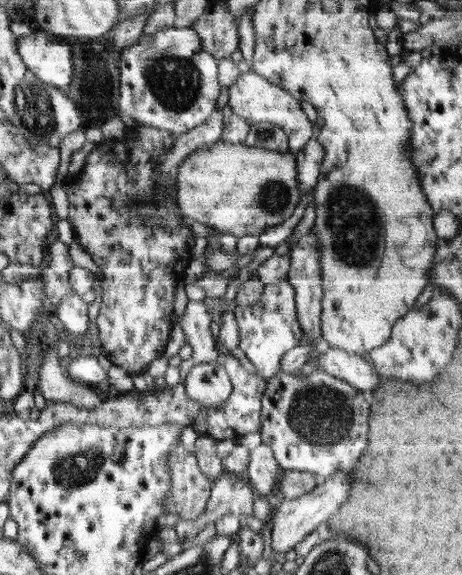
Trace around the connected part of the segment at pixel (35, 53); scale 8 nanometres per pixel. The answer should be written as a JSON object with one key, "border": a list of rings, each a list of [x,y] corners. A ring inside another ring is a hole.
{"border":[[[35,29],[35,32],[19,37],[19,51],[39,80],[58,89],[70,89],[75,64],[68,44],[47,41],[44,31]]]}

